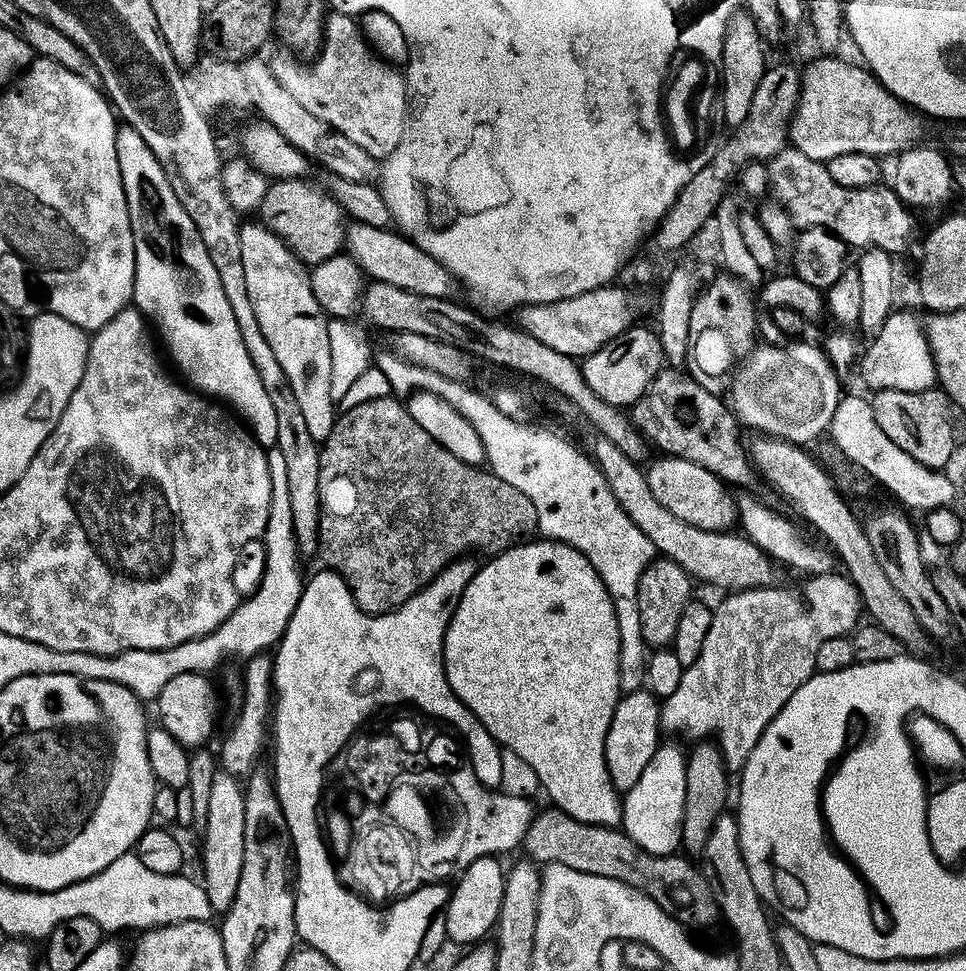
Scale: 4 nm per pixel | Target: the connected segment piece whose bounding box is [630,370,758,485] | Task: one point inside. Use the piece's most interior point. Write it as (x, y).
(677, 414)

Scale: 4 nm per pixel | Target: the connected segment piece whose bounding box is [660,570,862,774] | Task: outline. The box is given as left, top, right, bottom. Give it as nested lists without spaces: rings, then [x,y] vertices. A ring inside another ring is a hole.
[[[833,570],[805,581],[804,596],[781,586],[745,588],[725,595],[728,597],[720,605],[715,605],[710,631],[706,634],[706,642],[702,642],[702,654],[698,654],[690,667],[683,669],[678,688],[674,694],[663,697],[660,704],[660,728],[665,733],[698,736],[694,738],[714,737],[729,773],[736,774],[743,769],[754,746],[758,746],[758,738],[762,738],[778,710],[782,710],[788,699],[817,671],[815,655],[822,642],[847,637],[862,620],[860,592],[847,575]]]

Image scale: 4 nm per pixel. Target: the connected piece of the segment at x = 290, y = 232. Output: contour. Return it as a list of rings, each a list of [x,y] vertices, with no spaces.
[[[308,178],[273,179],[258,209],[259,219],[264,227],[269,228],[306,266],[326,262],[346,244],[346,213],[343,204],[310,181]]]

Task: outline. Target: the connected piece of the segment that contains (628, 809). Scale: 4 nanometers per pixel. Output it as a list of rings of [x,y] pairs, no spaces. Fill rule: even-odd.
[[[661,743],[646,763],[646,768],[632,789],[622,796],[622,830],[642,850],[659,856],[671,856],[681,847],[682,810],[686,802],[685,749],[676,744]]]

